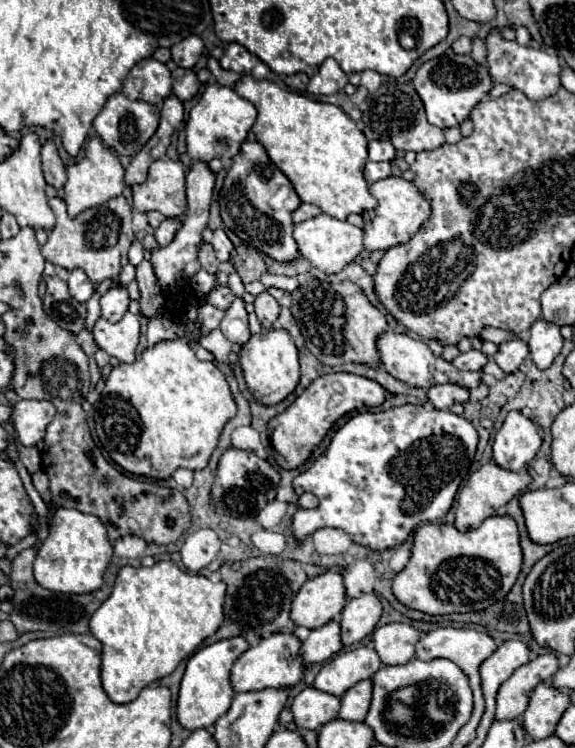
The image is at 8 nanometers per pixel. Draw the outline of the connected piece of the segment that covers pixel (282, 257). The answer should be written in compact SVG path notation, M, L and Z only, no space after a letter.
M245 141L241 151L233 157L233 165L227 171L225 183L219 193L221 217L225 225L239 235L245 243L257 247L277 261L289 261L297 257L297 243L293 239L291 213L299 207L291 181L285 173L269 159L265 147L259 141Z

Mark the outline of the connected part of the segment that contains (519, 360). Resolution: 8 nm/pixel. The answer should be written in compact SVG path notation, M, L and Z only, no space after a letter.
M517 337L517 339L509 339L509 341L501 343L499 353L495 353L493 359L505 373L513 373L523 365L527 355L529 355L527 343Z

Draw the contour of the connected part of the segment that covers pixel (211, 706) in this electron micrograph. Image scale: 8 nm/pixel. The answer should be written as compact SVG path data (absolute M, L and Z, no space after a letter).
M231 637L231 639L223 639L207 647L201 647L187 661L187 669L185 669L179 699L177 699L177 719L185 729L189 731L195 731L201 727L207 729L231 707L231 697L235 695L231 687L231 667L247 649L249 649L249 643L245 641L245 637Z

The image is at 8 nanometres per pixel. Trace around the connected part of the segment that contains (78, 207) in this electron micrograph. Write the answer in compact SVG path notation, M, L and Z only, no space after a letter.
M93 137L89 139L87 147L85 147L85 155L73 163L73 165L67 165L67 183L65 183L65 203L67 203L67 211L71 217L77 217L81 211L89 209L89 207L95 207L95 205L101 205L117 195L123 195L125 191L125 183L123 183L123 165L119 161L119 155L107 147L101 139Z

